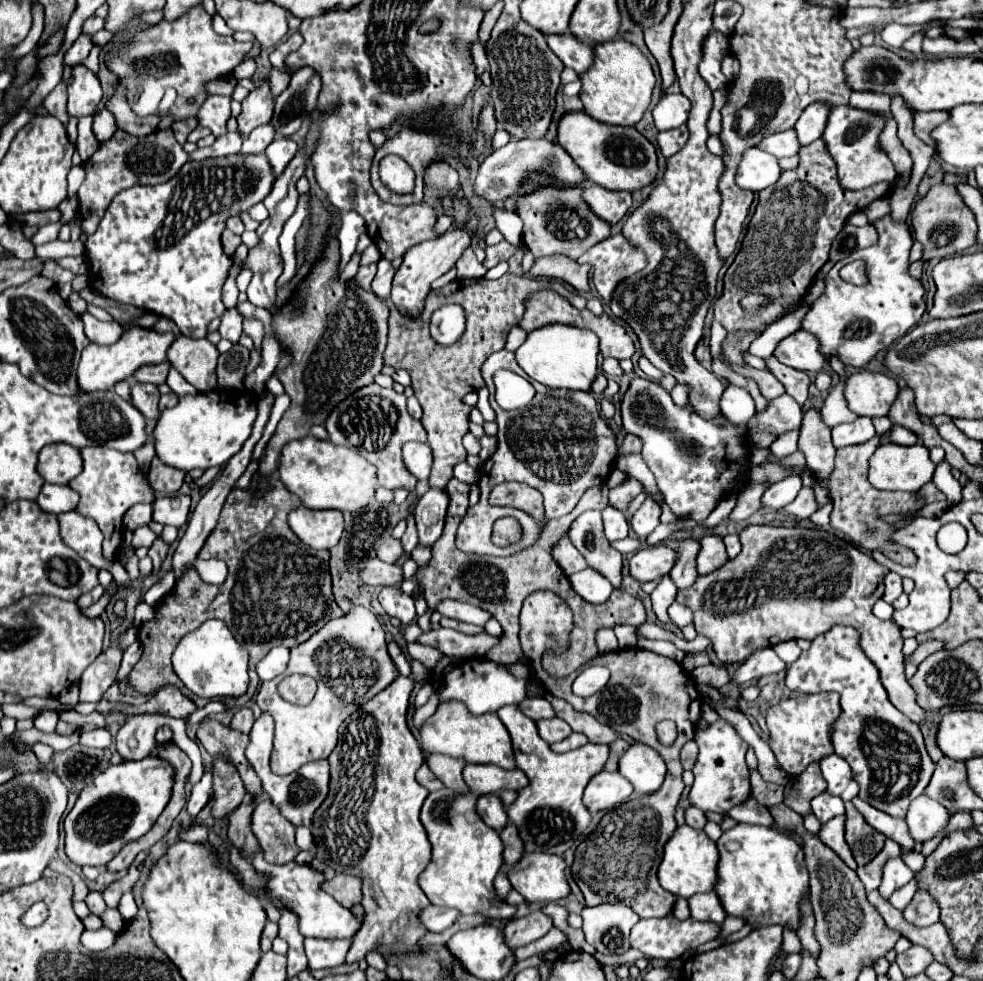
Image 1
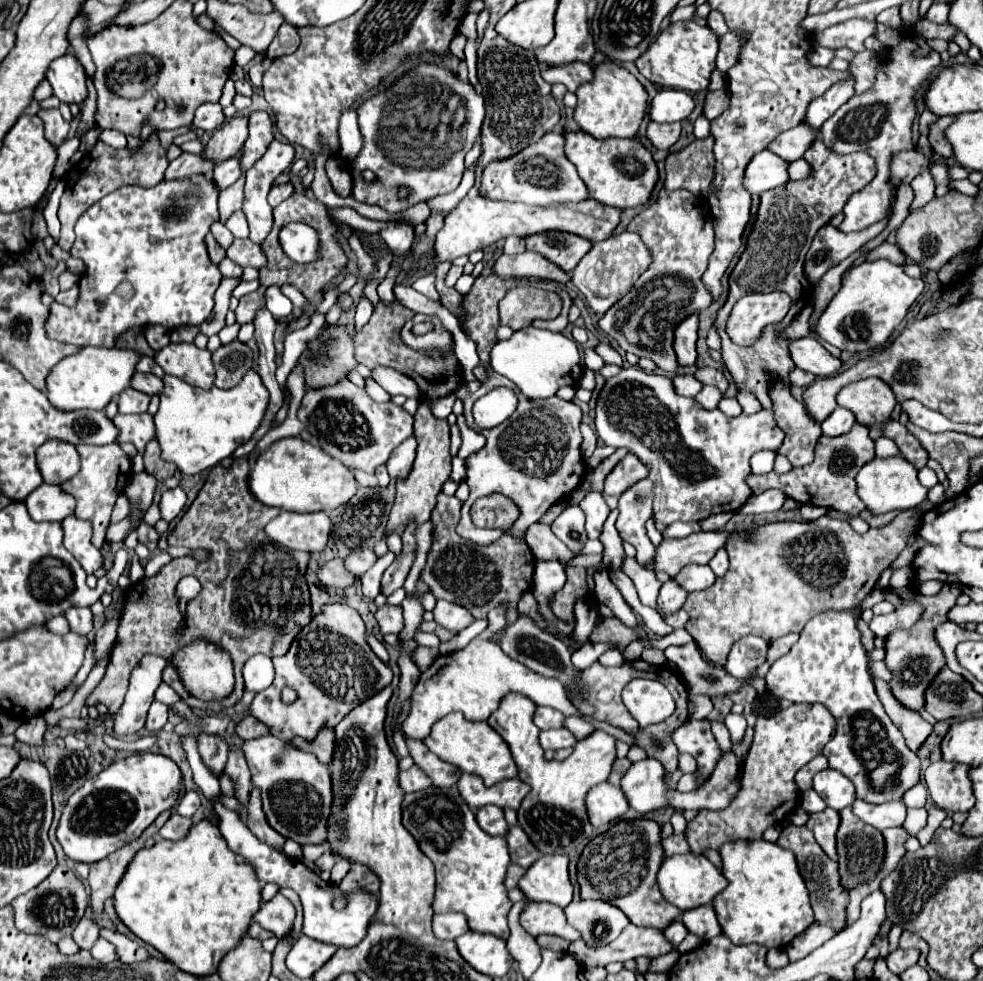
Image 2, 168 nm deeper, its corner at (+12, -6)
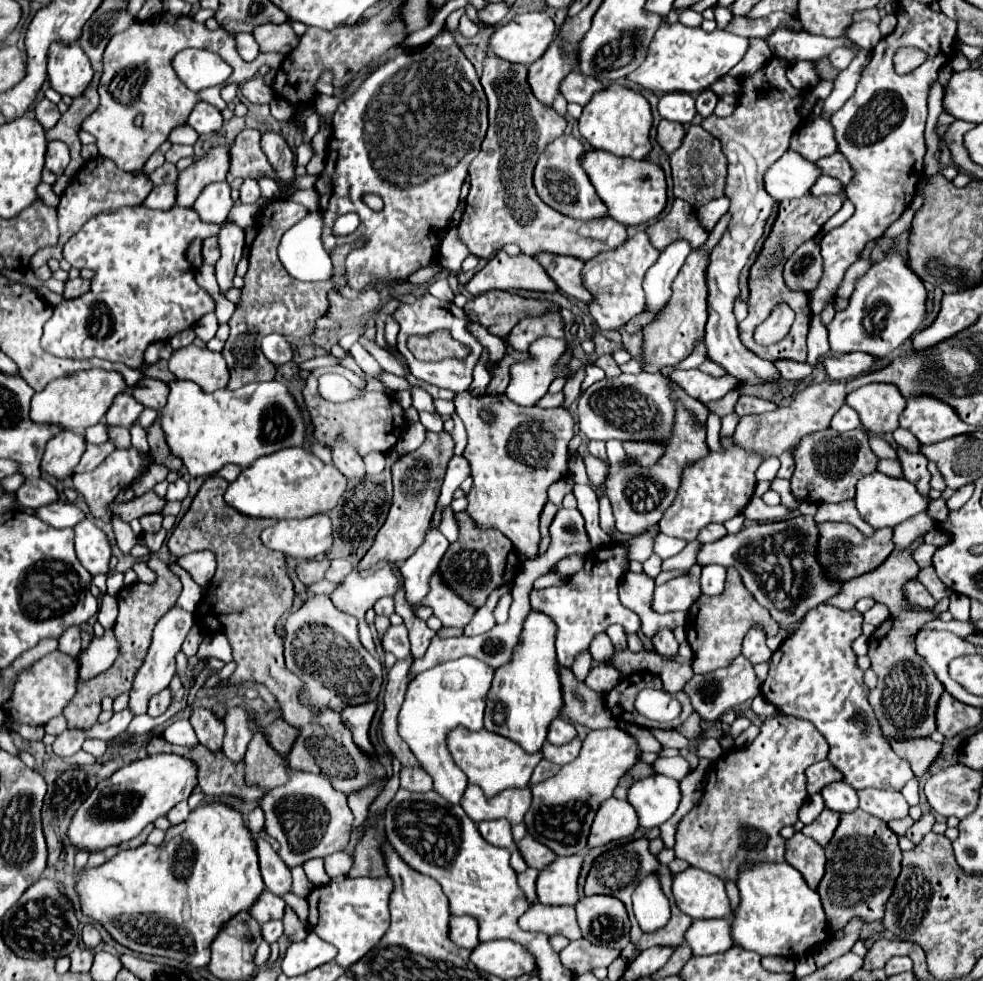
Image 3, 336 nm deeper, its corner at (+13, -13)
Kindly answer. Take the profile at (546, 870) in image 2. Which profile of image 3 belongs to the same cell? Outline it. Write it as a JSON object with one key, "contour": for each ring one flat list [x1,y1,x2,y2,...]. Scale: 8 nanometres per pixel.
{"contour":[[581,856,555,858,547,868,543,868,535,884,539,902,555,906,573,906,579,900,577,878,581,862]]}

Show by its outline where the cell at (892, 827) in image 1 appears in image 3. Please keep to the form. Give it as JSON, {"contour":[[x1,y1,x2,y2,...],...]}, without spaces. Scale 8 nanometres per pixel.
{"contour":[[859,790,859,808,885,824,891,820,905,818,909,814,909,804,905,802,901,792,887,792,887,790]]}

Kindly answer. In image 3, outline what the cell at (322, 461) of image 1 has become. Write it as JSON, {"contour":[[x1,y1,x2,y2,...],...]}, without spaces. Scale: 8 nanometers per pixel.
{"contour":[[293,446,289,450,269,454,269,458,257,458,253,466,243,468,239,478,229,484,225,502,247,516,275,520,309,518,333,510,345,490,347,478,333,464,323,464,311,450]]}

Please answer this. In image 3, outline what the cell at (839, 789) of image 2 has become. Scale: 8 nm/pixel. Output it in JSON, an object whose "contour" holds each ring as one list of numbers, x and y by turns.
{"contour":[[831,782,821,790,825,808,833,812,853,812,857,808,857,790,847,782]]}

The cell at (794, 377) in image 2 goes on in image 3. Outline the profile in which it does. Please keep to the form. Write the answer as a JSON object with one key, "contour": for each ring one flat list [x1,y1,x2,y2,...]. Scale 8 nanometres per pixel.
{"contour":[[781,360,781,362,775,362,779,374,783,380,791,380,791,382,799,382,807,376,811,376,813,368,809,364,801,364,801,362,793,362,793,360]]}

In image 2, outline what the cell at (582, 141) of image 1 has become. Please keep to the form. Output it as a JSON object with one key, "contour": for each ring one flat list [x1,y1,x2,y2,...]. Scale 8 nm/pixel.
{"contour":[[584,131,566,133,566,157,576,165,590,189,590,197,618,209,640,207,650,201,658,183,658,167,652,153,638,139,594,139]]}

